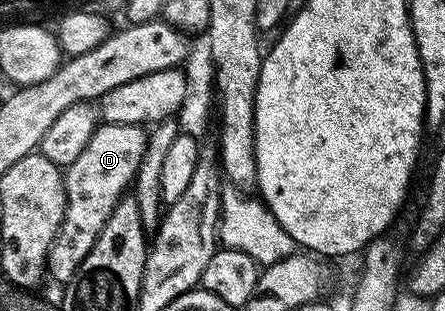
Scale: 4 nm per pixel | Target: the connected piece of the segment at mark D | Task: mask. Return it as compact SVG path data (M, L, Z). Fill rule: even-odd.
M99 123L94 132L88 138L74 162L64 168L64 179L66 181L66 213L62 218L62 225L58 236L54 239L48 257L49 275L54 275L59 282L65 282L74 277L80 262L92 250L104 222L108 222L110 212L117 206L124 193L131 187L132 181L138 171L142 155L146 149L147 133L137 124L107 124Z

